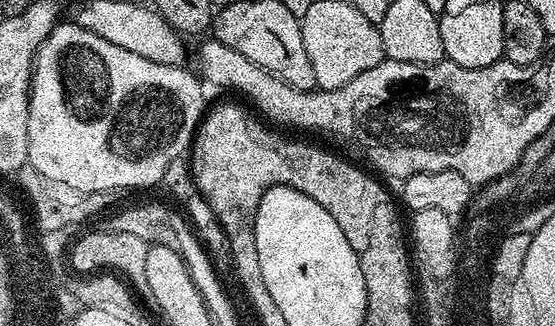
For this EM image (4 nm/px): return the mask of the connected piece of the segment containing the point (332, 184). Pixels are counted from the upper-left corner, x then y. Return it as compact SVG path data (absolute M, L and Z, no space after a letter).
M219 104L200 120L189 145L190 170L196 190L208 203L221 230L228 236L234 270L245 270L242 278L253 278L253 288L257 290L255 294L261 298L259 302L263 302L265 308L271 308L277 306L277 302L269 298L269 292L265 290L265 282L261 278L261 270L255 263L253 227L255 205L266 194L267 189L275 184L287 184L315 202L321 202L321 206L326 206L331 202L341 202L337 200L341 194L385 194L385 188L382 183L378 186L361 184L367 182L372 175L366 167L358 168L345 157L338 156L319 144L282 136L279 133L282 131L264 122L250 107L239 104Z

